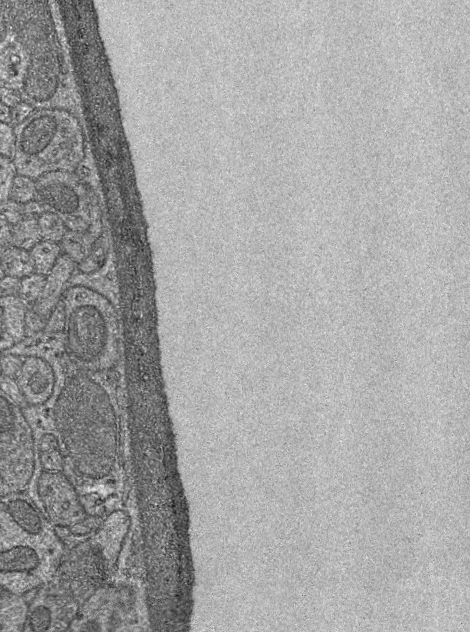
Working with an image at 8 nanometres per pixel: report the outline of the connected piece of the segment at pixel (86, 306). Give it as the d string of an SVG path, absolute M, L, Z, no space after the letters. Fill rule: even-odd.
M84 286L67 288L63 295L64 335L67 354L85 370L102 371L111 368L117 359L122 319L117 320L112 304L99 293Z

